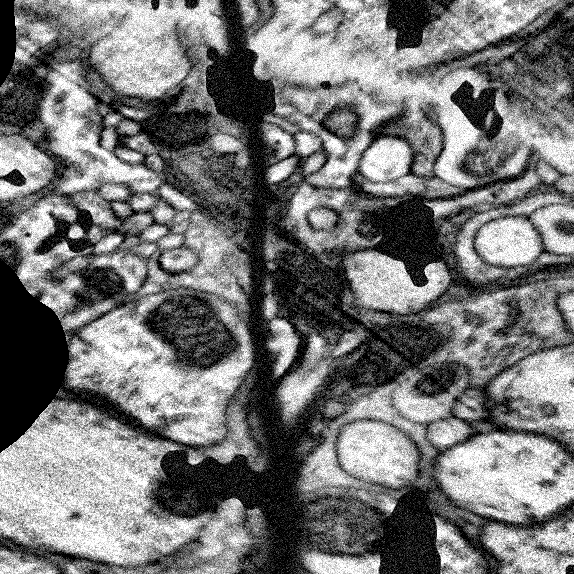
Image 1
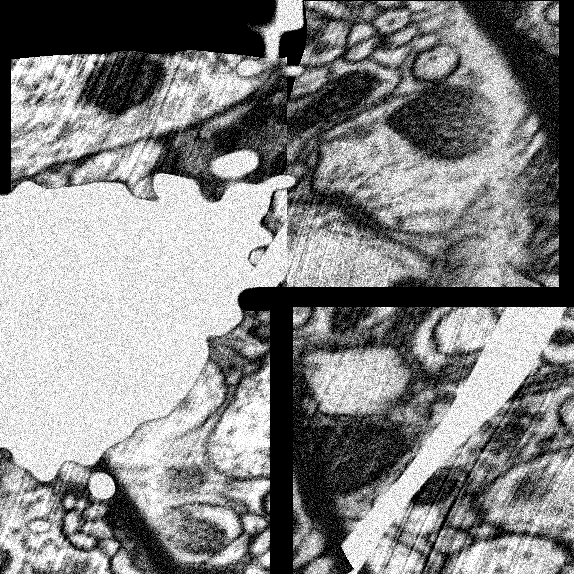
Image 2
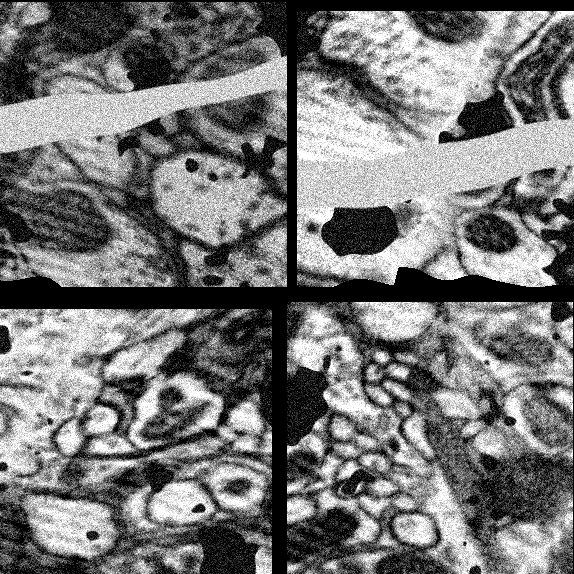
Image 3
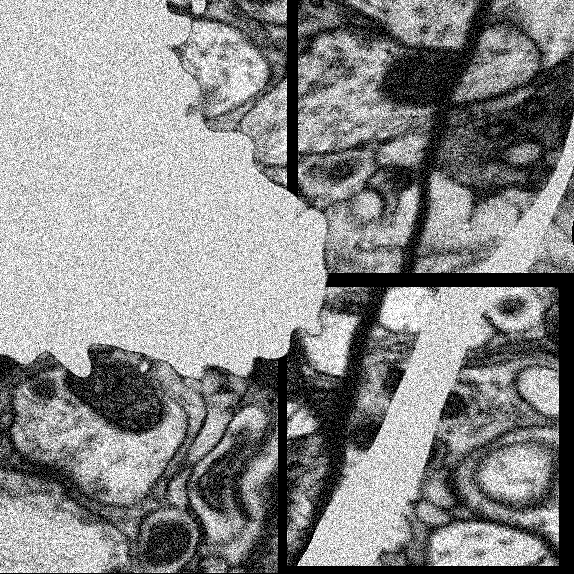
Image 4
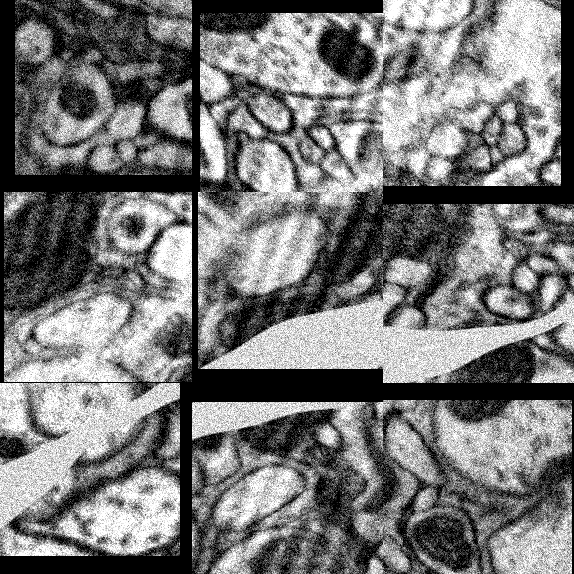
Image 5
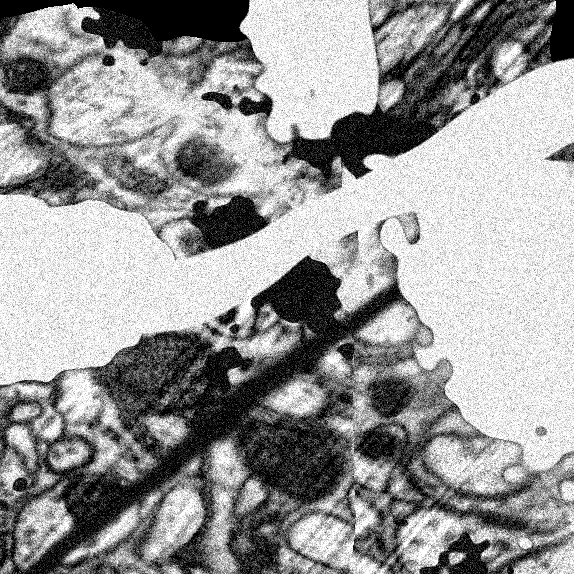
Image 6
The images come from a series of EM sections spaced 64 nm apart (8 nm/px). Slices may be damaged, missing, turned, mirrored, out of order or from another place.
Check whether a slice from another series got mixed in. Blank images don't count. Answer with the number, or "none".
none

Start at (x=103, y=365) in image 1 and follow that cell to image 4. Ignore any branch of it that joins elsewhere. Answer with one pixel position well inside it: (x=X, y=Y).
(x=59, y=429)

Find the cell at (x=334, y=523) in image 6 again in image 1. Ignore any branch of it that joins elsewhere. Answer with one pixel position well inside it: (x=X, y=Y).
(x=370, y=449)

